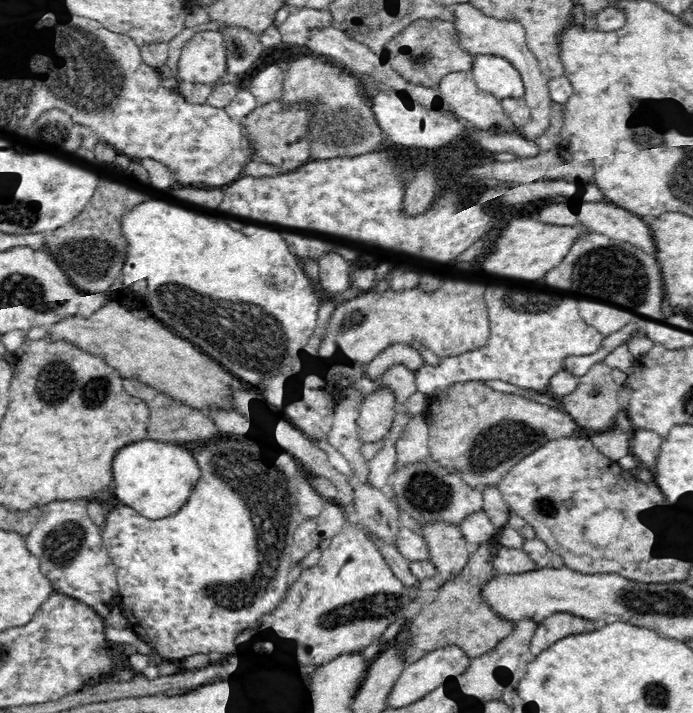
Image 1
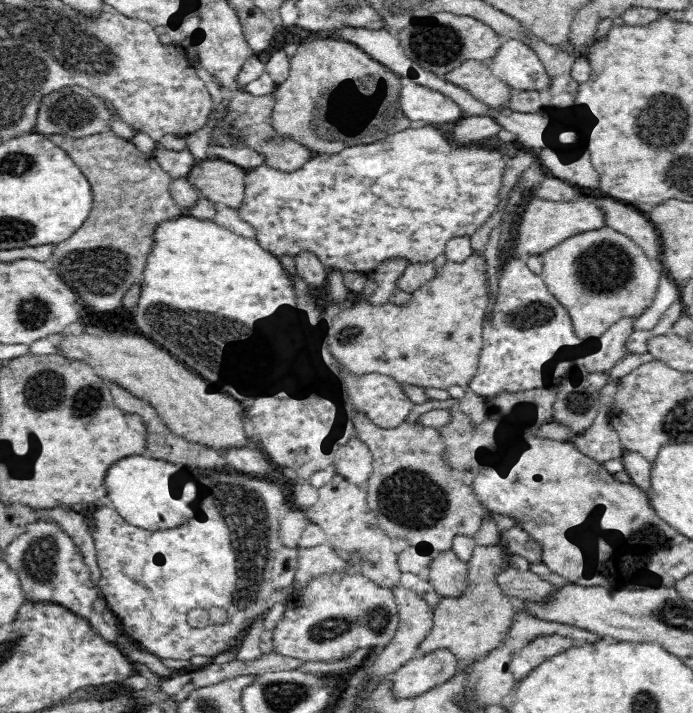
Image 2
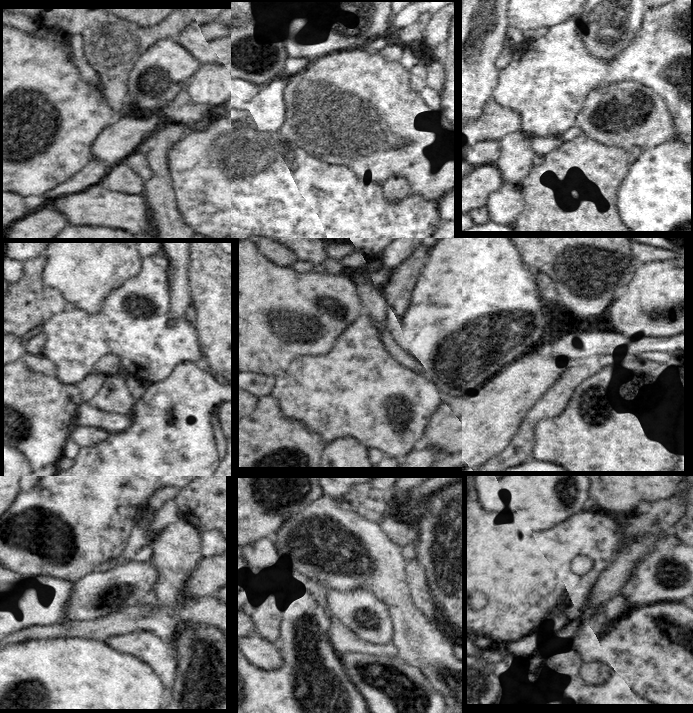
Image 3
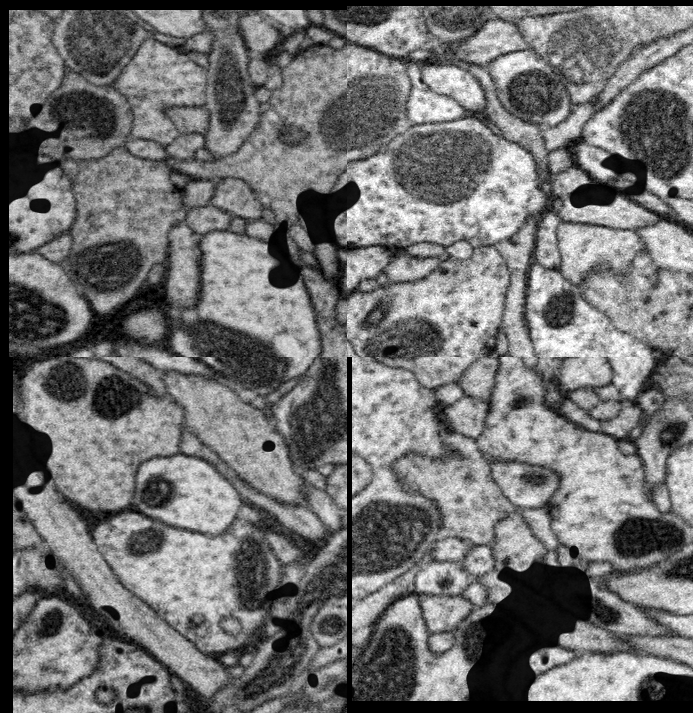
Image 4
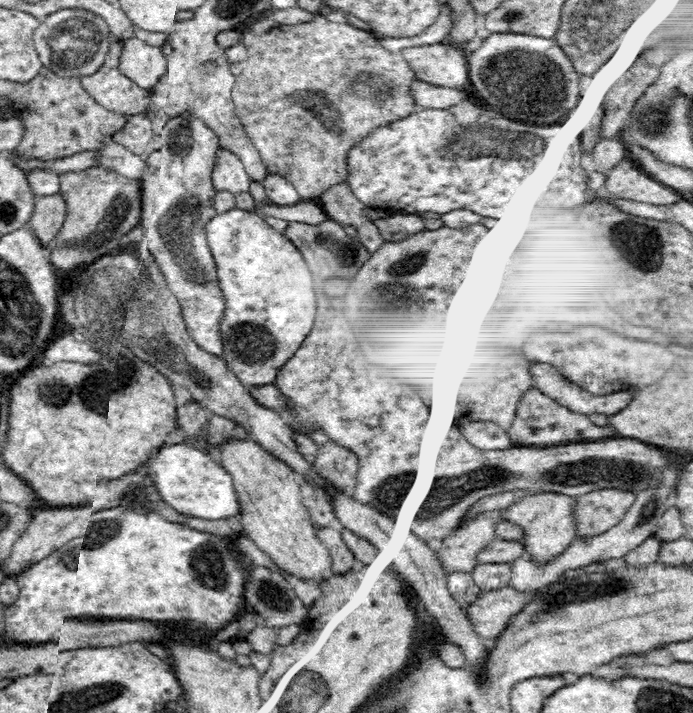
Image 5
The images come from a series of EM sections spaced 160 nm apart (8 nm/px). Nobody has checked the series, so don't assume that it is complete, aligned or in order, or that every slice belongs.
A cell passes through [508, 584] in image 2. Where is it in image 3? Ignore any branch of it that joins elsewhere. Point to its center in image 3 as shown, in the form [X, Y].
[98, 593]

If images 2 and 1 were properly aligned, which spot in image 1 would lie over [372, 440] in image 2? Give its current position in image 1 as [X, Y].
[388, 424]

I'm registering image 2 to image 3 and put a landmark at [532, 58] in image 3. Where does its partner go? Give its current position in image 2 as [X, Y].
[164, 55]

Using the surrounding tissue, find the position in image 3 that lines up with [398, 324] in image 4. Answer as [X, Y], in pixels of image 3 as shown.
[295, 300]

